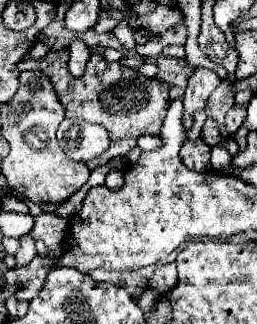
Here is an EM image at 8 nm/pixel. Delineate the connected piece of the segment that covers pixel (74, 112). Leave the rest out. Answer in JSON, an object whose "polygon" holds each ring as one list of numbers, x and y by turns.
{"polygon":[[69,50,49,52,45,58,35,60,31,56,23,58,17,68,19,70,41,70,45,72,59,96,59,102,65,106,65,114,69,118,93,122,105,126,111,140,125,138,129,146,135,146,137,136,141,134,157,134,161,122,165,118,165,110,169,106,169,86,161,84,155,78,145,78,131,68,123,68,117,62,107,62,101,54,93,54,87,62,87,70,81,78,73,78,67,70]]}

